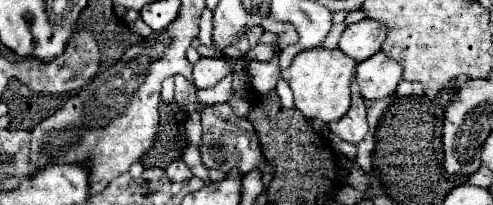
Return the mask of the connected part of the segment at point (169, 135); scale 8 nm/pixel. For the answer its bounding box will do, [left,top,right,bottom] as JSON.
[145,102,187,166]

